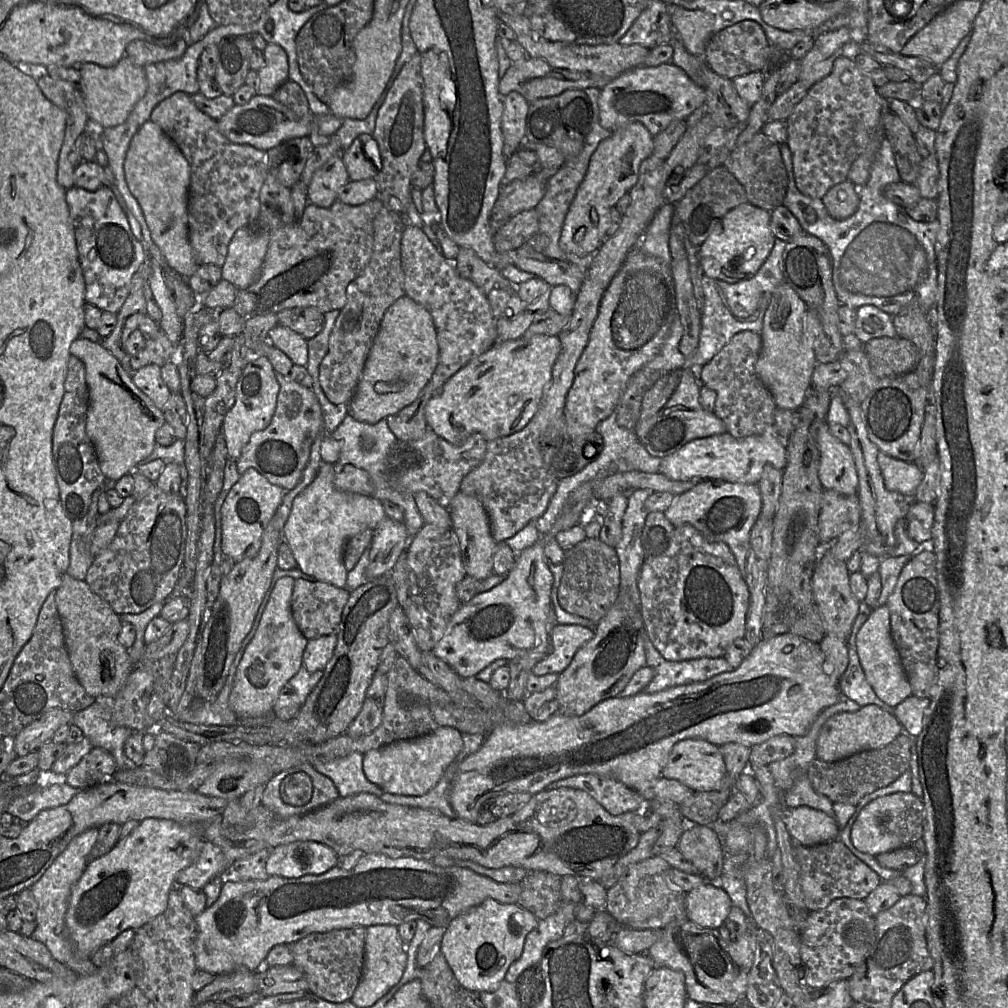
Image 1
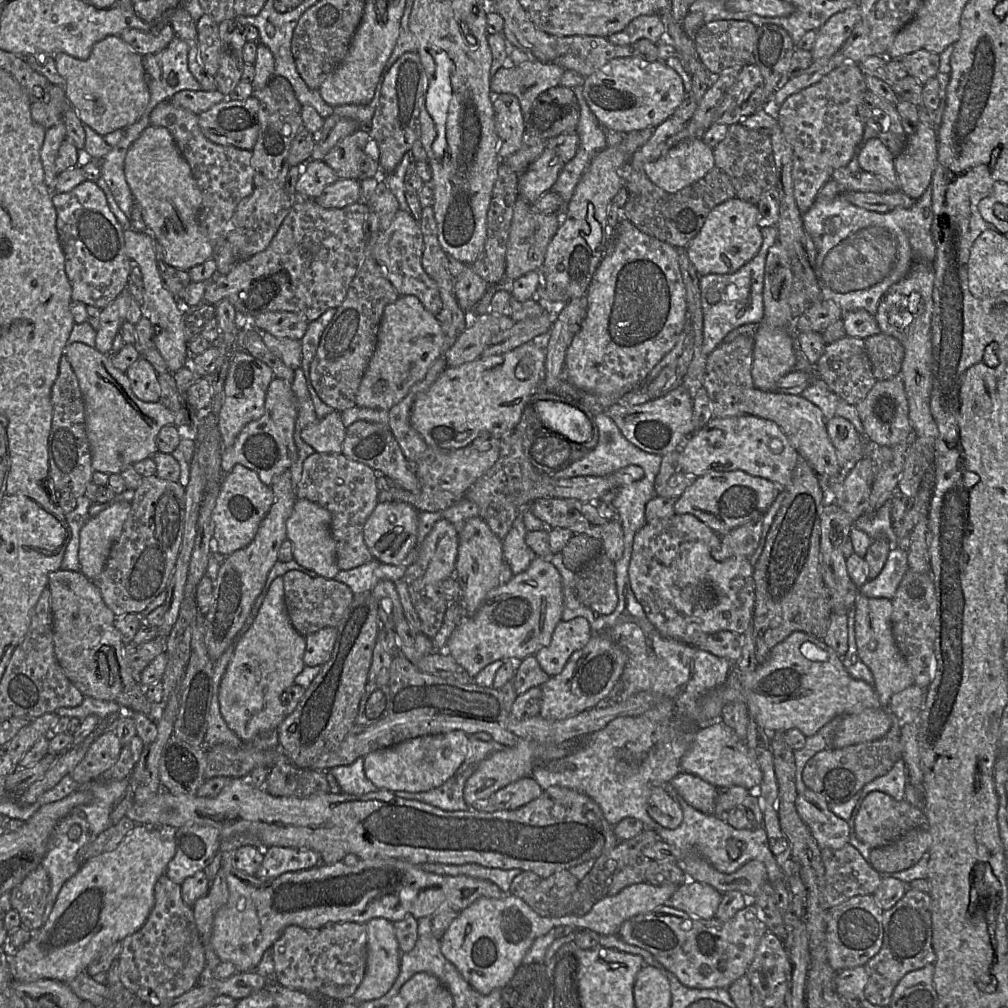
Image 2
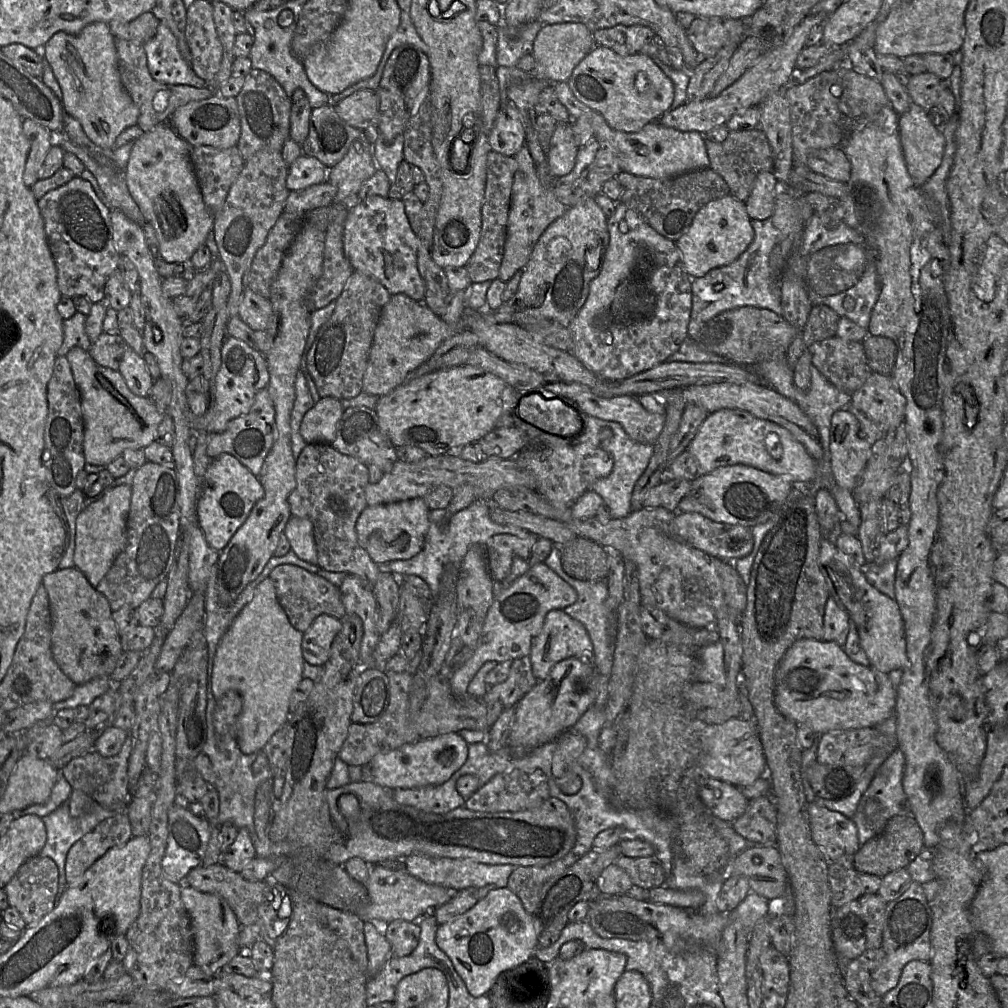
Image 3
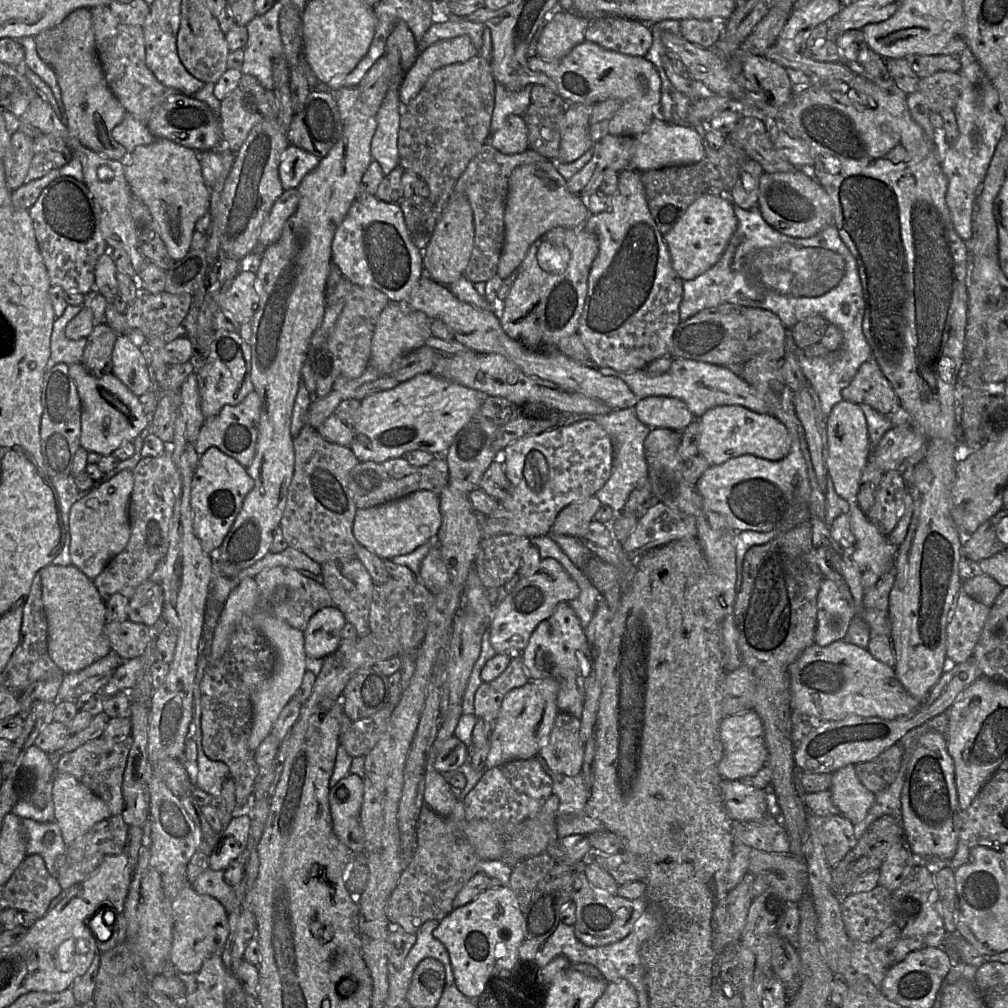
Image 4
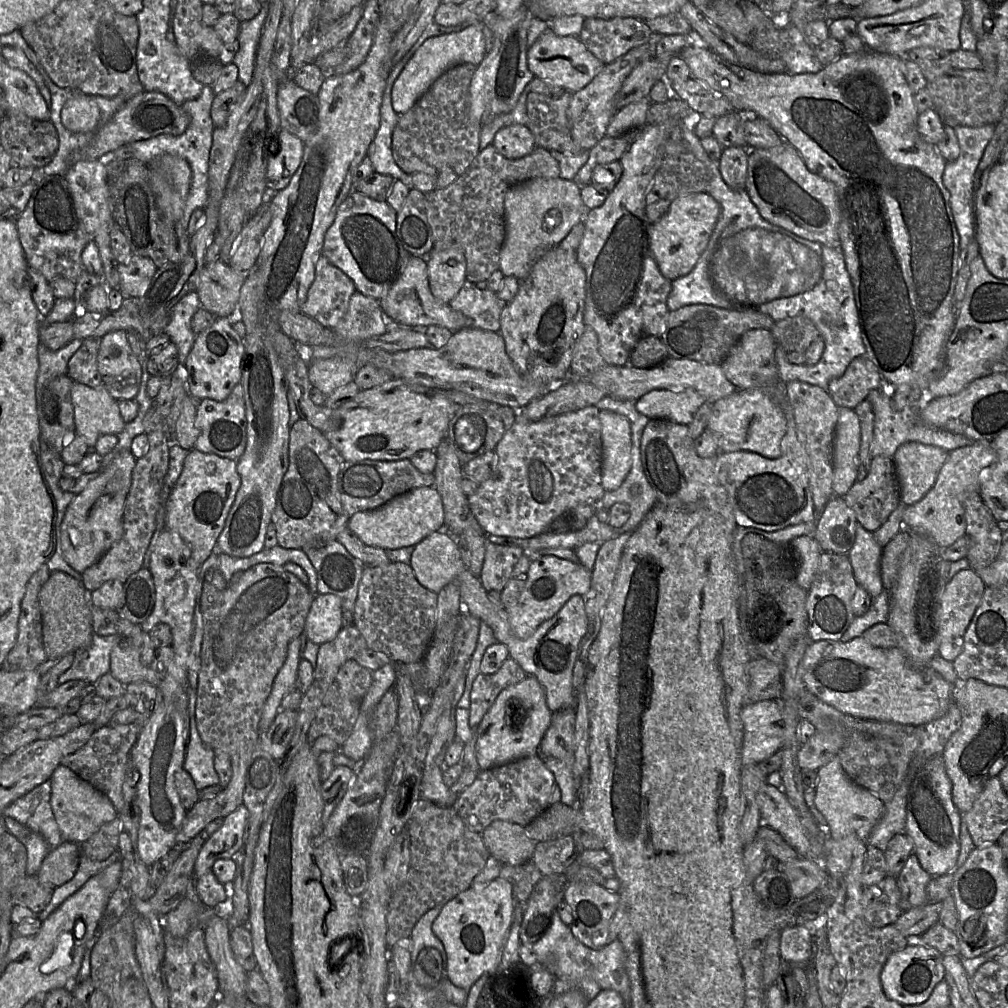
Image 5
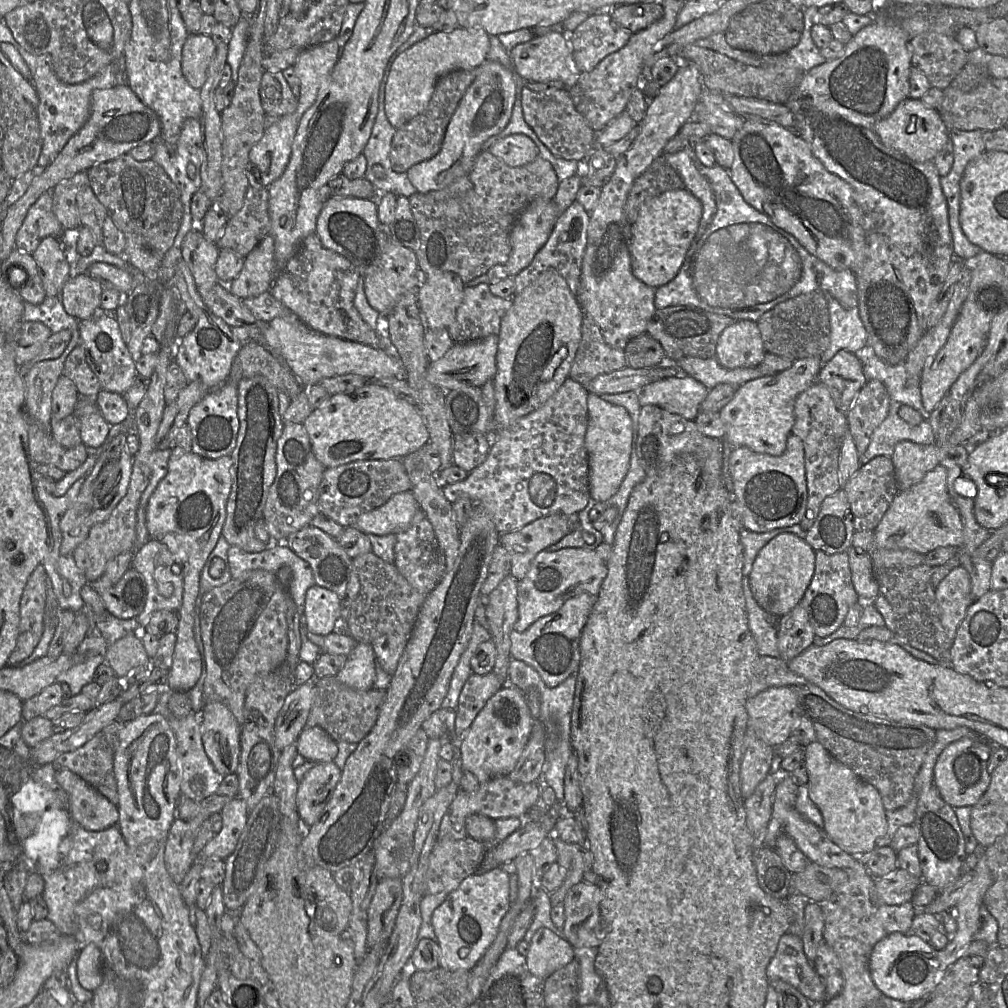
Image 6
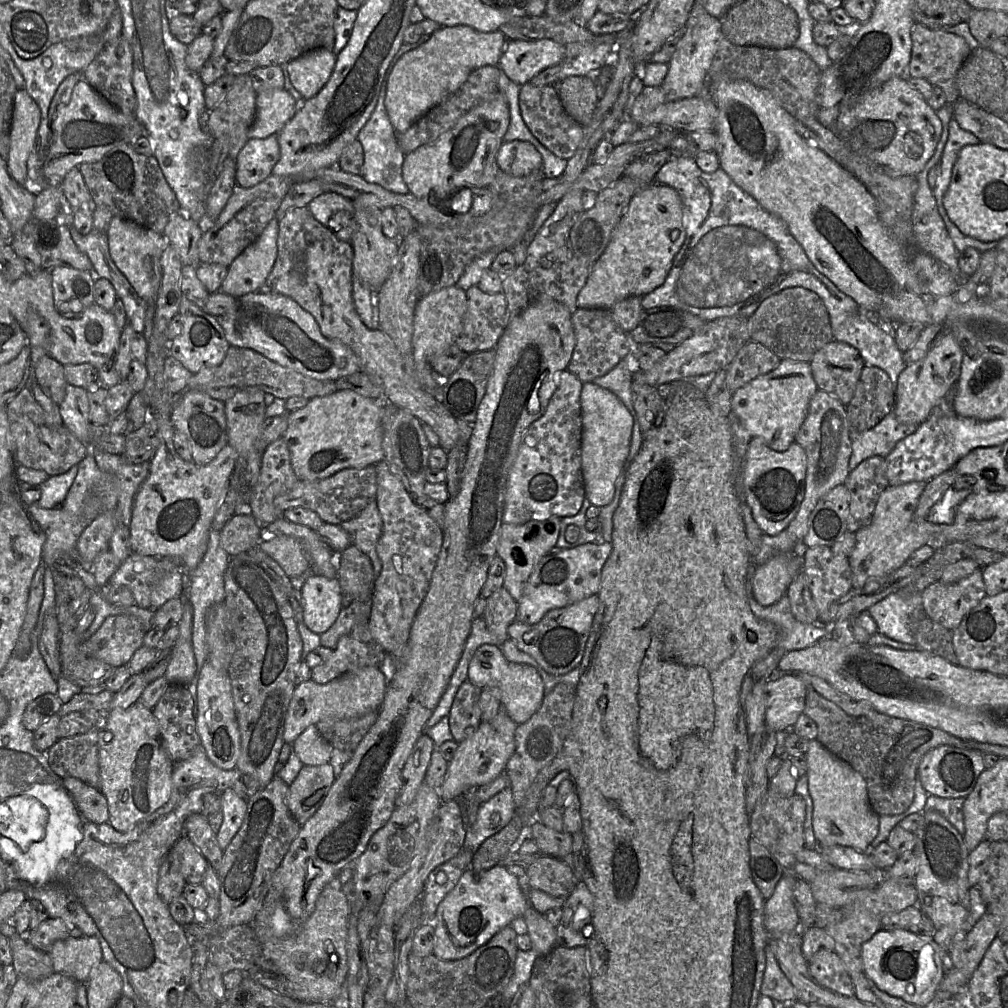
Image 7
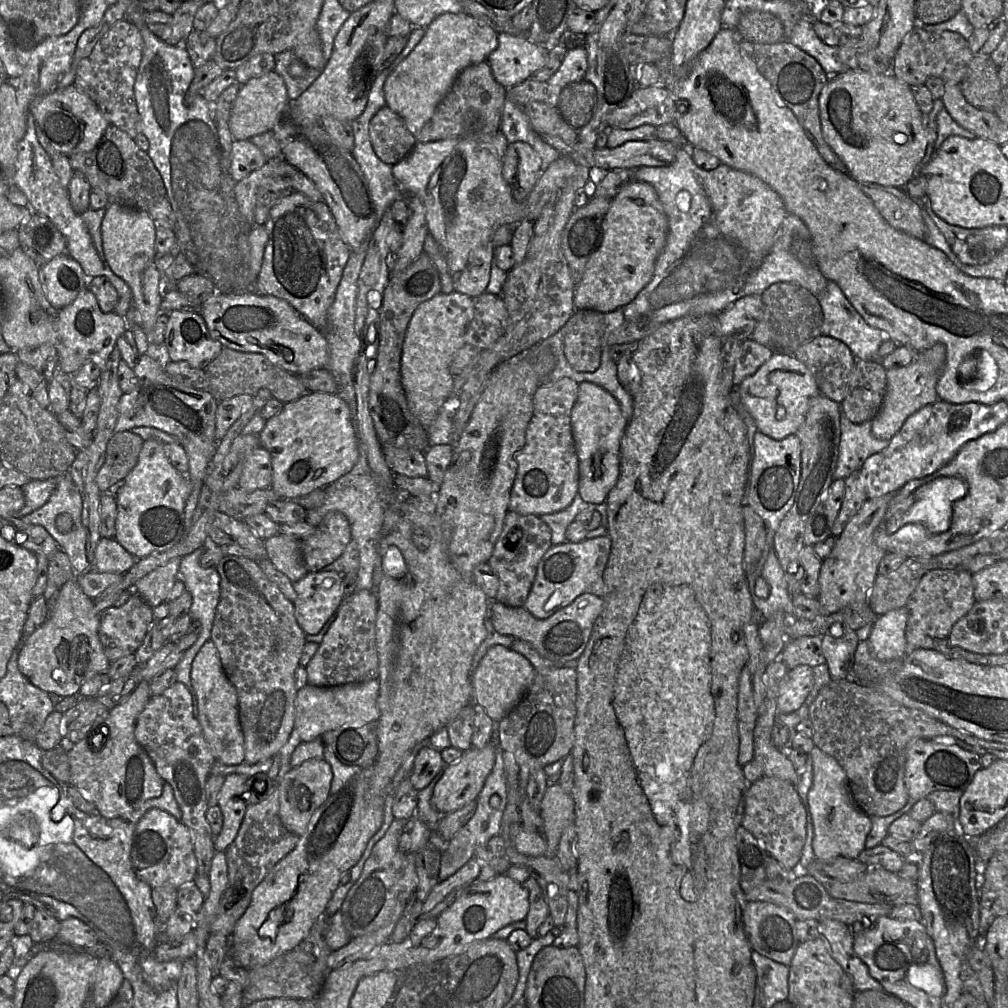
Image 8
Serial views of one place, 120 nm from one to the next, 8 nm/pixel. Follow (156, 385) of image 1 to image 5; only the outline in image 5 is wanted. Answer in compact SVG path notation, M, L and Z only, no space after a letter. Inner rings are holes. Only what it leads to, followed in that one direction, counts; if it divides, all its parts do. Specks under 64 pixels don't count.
M117 330L101 337L97 366L102 385L113 398L135 399L140 390L142 367L130 347L126 331Z

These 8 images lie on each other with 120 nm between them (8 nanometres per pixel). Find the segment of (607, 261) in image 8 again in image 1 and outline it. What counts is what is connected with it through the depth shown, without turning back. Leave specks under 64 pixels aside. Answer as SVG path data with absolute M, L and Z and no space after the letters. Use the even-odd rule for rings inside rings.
M750 203L730 210L699 246L699 260L704 275L728 283L752 278L763 265L776 237L770 227L770 212Z

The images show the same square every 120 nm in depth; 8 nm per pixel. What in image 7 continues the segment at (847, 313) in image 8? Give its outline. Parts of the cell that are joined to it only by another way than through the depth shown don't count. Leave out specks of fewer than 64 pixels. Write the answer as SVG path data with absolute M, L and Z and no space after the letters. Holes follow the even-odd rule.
M867 313L849 316L837 329L833 338L845 342L858 351L865 365L876 366L887 373L896 387L900 373L906 368L903 353L891 332L878 323L873 323Z

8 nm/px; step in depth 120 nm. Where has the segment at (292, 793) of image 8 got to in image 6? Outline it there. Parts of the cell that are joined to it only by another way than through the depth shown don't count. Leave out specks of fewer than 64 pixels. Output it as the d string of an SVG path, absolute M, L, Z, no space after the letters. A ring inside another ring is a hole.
M333 761L316 763L305 773L296 795L297 812L305 826L320 819L341 774L342 770Z

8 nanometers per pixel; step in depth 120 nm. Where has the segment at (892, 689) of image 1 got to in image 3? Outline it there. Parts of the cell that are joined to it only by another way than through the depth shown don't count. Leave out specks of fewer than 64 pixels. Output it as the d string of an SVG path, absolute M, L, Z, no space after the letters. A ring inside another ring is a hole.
M824 537L820 541L819 565L830 595L855 622L860 644L871 666L885 674L892 670L905 669L909 665L909 659L906 653L904 622L896 600L870 585L864 569L840 551L835 543Z

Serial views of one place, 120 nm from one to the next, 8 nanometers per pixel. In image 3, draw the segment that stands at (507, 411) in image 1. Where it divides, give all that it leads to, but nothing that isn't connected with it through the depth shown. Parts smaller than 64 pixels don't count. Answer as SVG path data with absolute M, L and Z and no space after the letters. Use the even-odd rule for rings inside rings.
M472 365L453 366L423 375L381 396L374 408L380 429L394 447L411 445L422 448L427 455L452 453L473 443L492 431L498 418L517 407L519 393L496 375Z

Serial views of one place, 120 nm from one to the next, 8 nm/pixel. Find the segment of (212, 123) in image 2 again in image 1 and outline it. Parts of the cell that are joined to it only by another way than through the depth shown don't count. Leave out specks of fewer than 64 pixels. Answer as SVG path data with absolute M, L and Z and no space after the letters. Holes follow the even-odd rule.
M254 95L246 104L235 104L217 120L217 125L219 131L231 142L250 145L266 152L289 139L309 136L313 124L316 124L324 135L332 136L339 130L342 122L342 118L332 113L323 116L309 113L299 117L272 96Z

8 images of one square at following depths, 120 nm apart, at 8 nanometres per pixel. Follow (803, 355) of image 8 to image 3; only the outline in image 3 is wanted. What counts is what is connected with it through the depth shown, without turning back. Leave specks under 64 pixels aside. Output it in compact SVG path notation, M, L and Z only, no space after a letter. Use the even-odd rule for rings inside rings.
M872 372L862 387L851 394L850 404L861 410L883 431L888 431L905 422L906 398L900 392L891 376Z

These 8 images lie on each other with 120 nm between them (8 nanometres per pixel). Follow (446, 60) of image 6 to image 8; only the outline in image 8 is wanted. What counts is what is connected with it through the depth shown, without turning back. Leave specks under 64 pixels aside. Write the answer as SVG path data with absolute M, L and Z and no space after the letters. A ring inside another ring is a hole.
M444 13L435 18L426 27L421 41L412 52L407 55L389 74L384 84L384 98L386 105L405 122L407 129L416 135L426 122L432 117L438 104L451 89L458 74L471 64L487 61L487 57L498 46L498 34L485 23L469 14Z

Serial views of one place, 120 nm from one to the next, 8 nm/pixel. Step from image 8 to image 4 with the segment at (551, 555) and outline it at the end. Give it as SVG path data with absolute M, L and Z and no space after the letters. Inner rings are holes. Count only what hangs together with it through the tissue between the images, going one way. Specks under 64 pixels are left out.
M542 559L536 571L528 577L520 578L510 593L494 607L489 625L493 649L499 654L520 654L538 624L549 618L559 603L570 602L579 594L578 584L557 560Z

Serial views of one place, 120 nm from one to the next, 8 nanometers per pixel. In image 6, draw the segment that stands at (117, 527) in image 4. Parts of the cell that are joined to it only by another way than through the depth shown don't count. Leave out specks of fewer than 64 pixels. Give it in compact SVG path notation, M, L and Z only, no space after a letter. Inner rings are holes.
M127 434L116 435L100 455L81 490L60 521L62 555L73 555L74 550L88 536L90 529L105 521L126 495L133 470L133 458L127 449Z

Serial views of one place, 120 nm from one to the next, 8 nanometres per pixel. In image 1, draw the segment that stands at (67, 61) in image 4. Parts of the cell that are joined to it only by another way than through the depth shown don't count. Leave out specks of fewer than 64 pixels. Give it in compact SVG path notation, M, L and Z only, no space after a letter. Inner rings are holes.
M127 56L112 67L94 63L77 66L81 75L78 88L83 96L89 119L103 128L114 127L125 122L135 104L147 91L147 78L144 67L134 64Z

